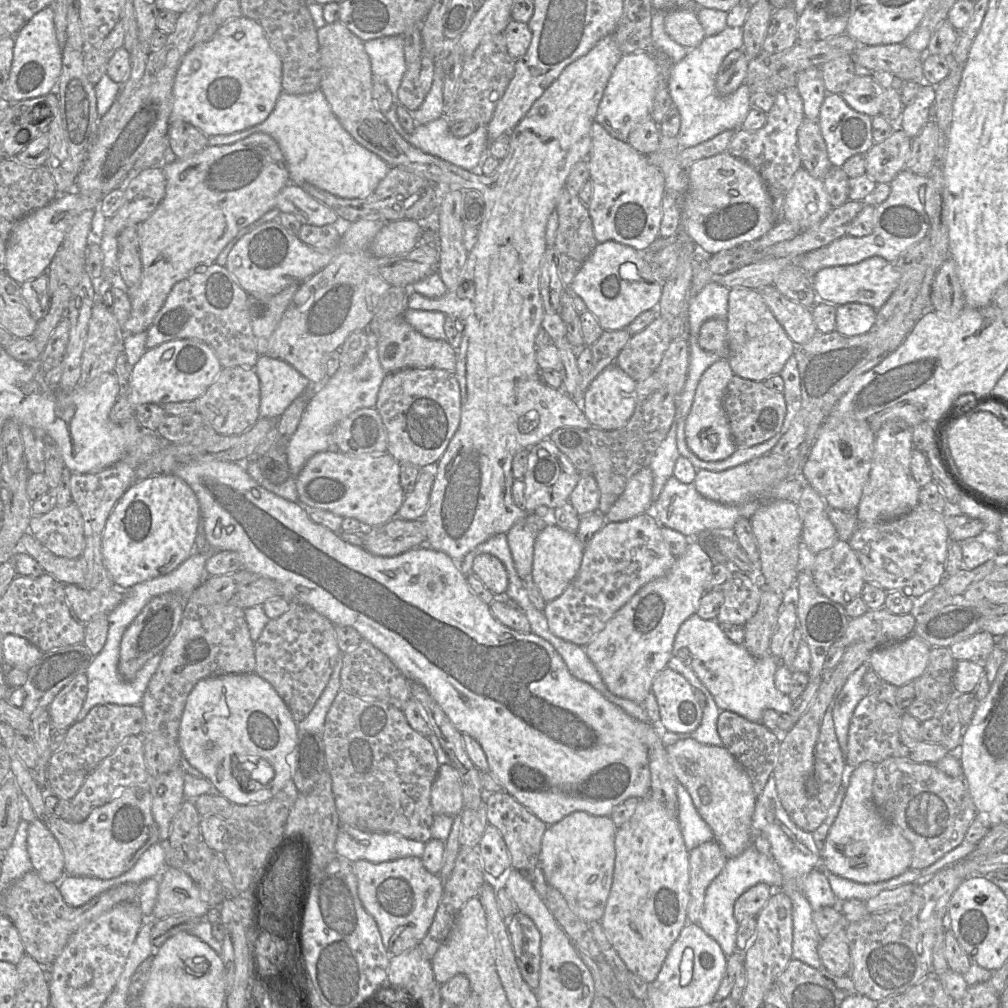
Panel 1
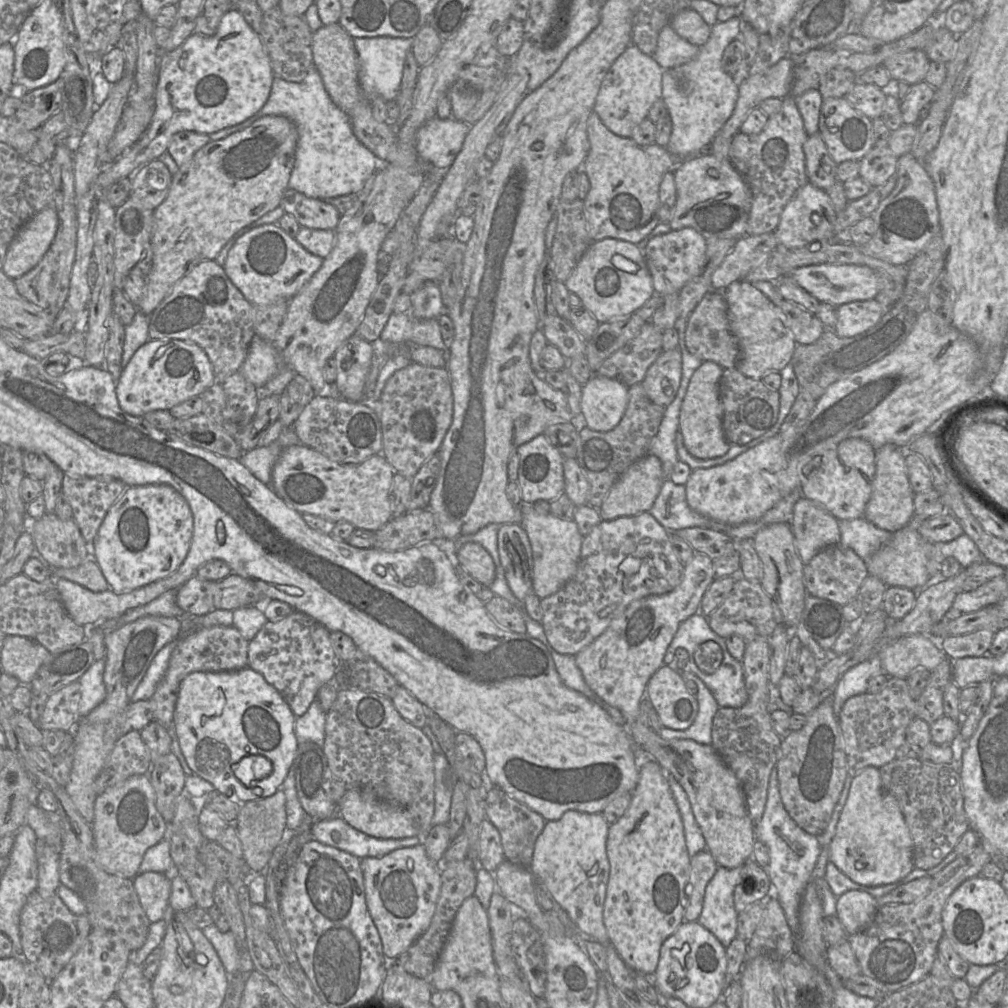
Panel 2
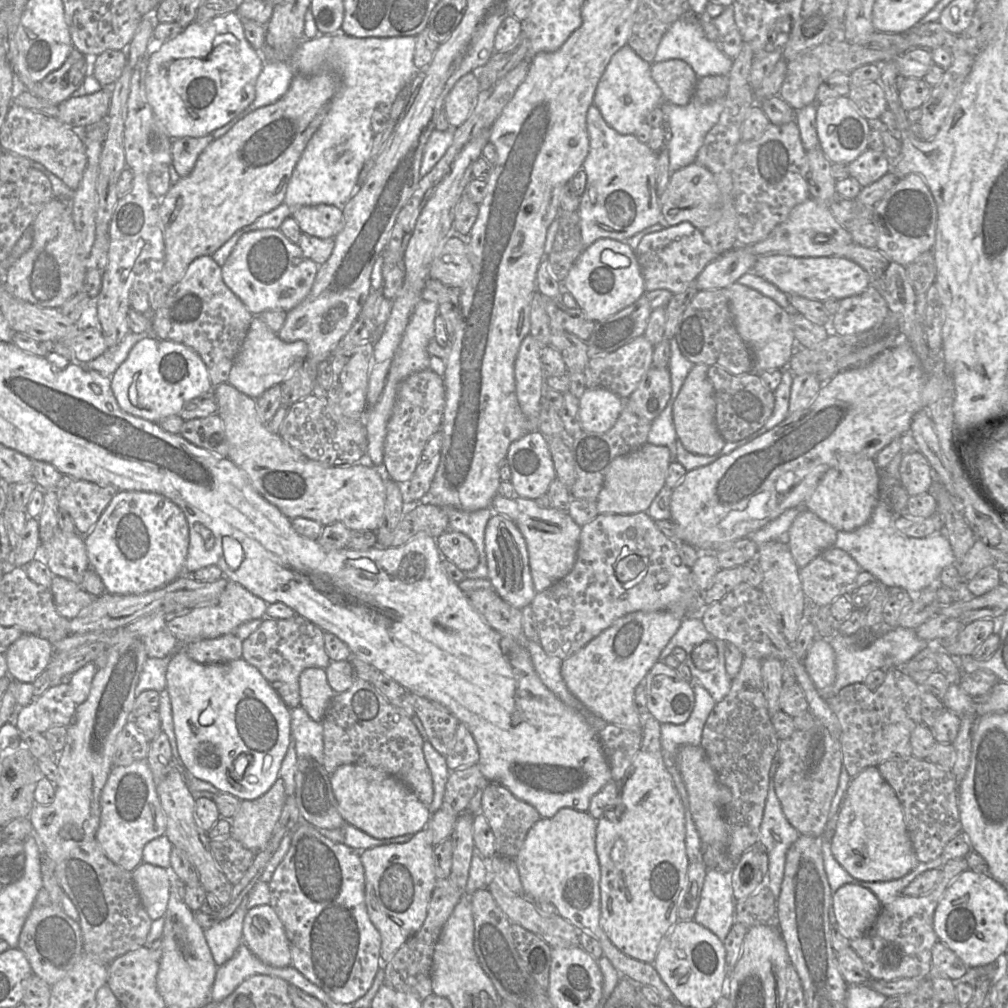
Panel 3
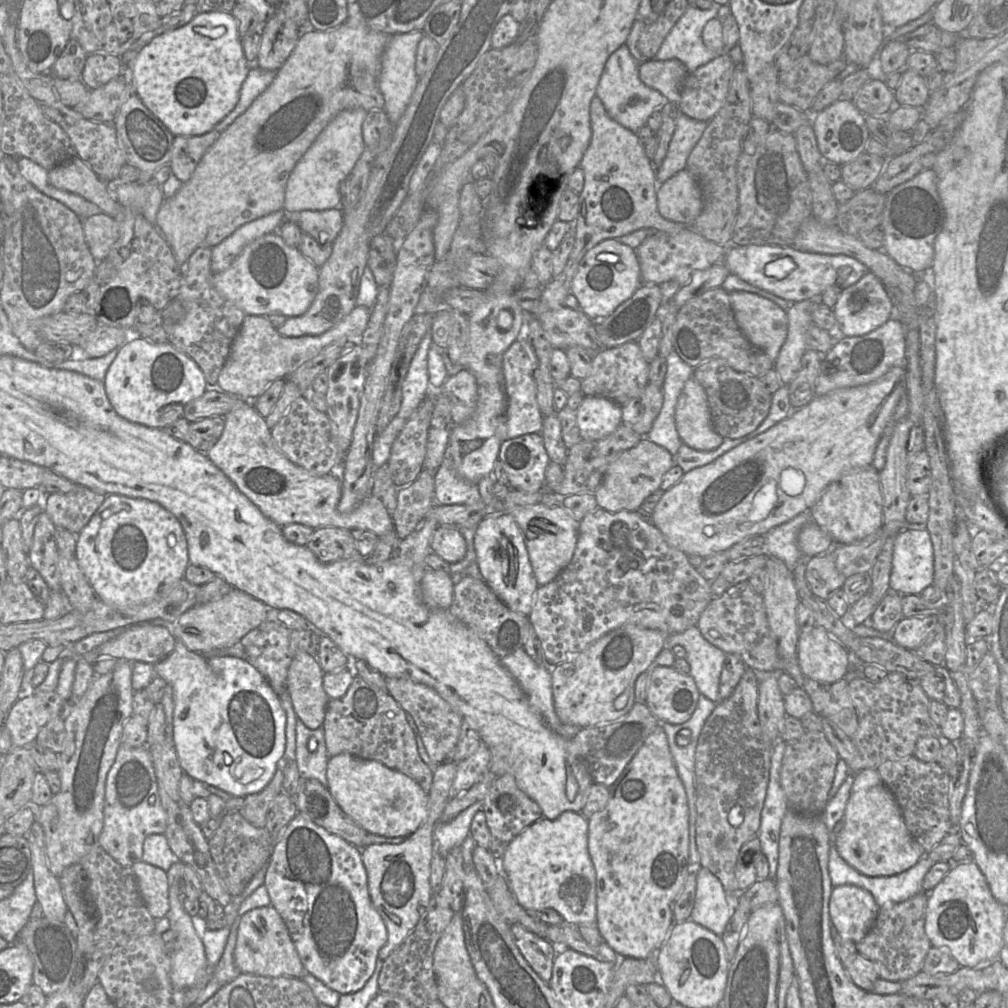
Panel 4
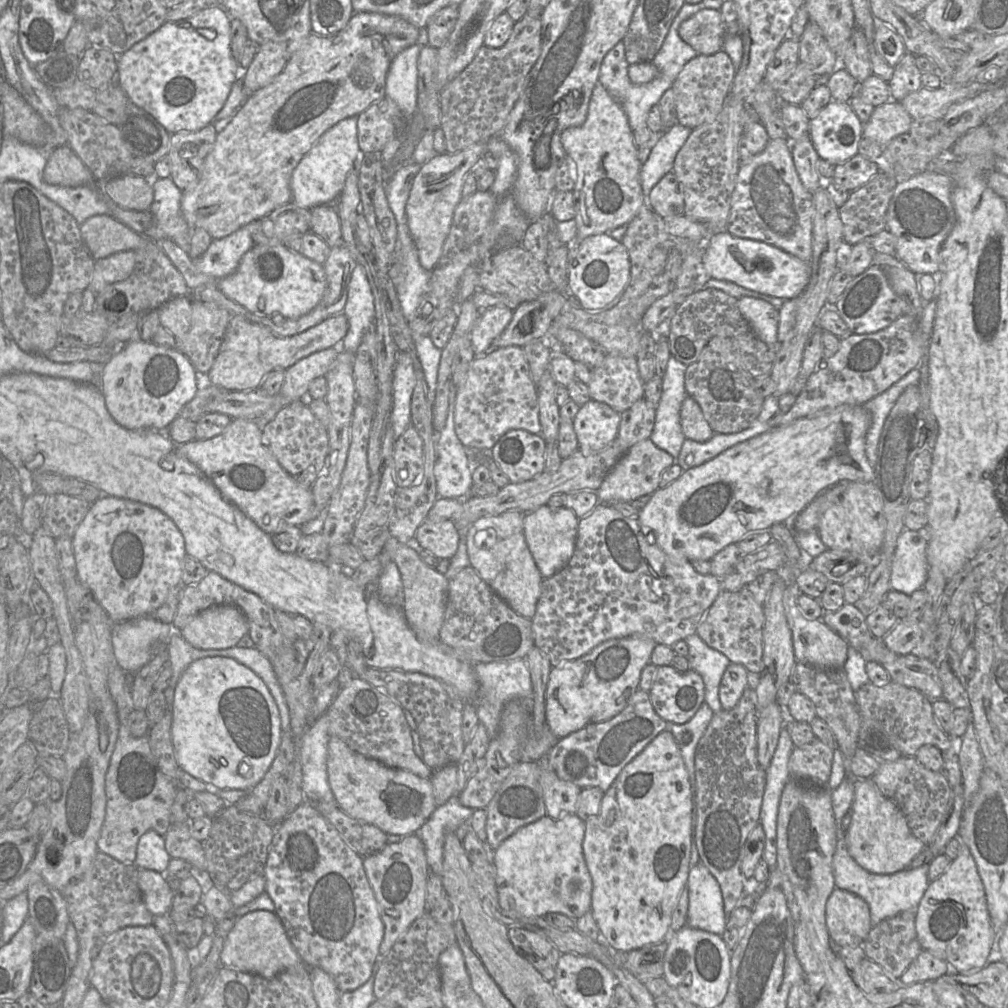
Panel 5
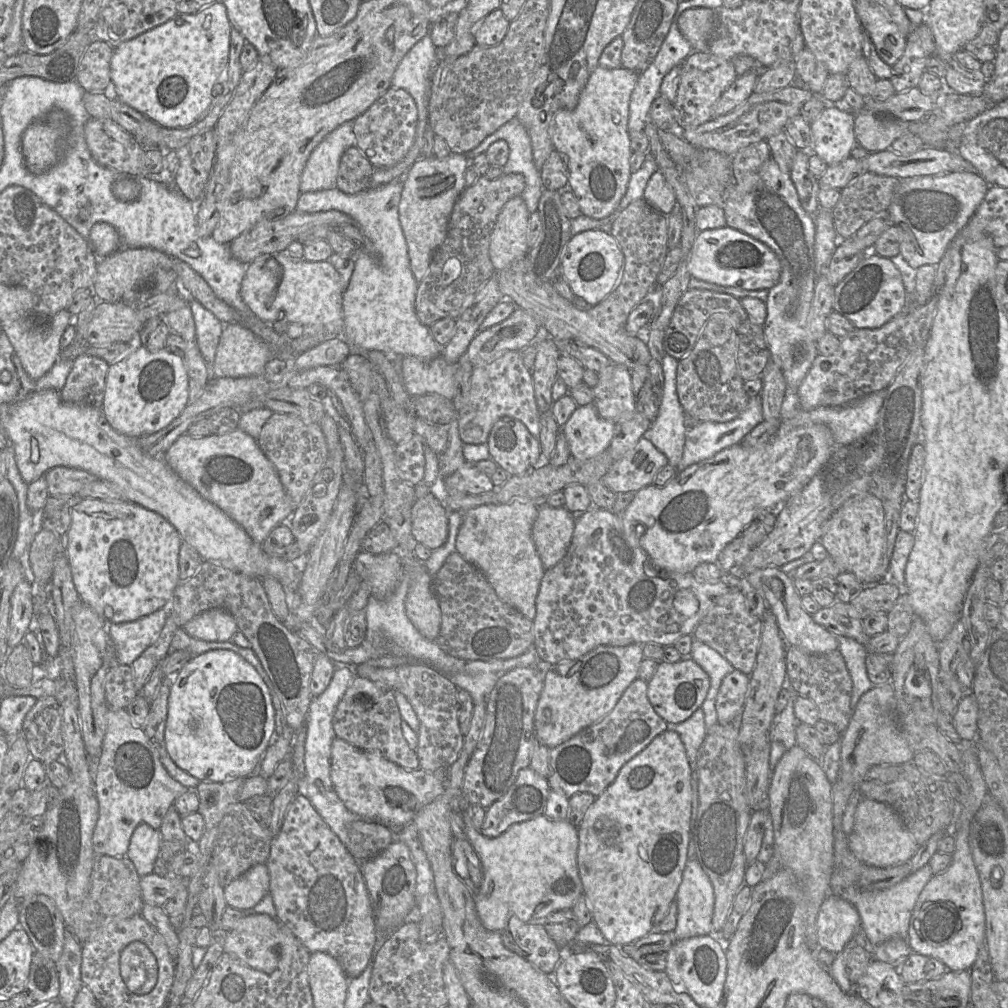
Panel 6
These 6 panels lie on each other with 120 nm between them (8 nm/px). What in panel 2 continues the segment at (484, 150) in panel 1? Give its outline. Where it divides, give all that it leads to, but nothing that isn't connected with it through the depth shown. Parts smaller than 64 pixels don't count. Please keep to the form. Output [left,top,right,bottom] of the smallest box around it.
[416,117,471,170]

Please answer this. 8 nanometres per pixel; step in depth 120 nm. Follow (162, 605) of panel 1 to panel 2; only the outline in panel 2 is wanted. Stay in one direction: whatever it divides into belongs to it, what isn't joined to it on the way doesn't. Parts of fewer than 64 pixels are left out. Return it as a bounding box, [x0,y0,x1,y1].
[65,616,181,825]

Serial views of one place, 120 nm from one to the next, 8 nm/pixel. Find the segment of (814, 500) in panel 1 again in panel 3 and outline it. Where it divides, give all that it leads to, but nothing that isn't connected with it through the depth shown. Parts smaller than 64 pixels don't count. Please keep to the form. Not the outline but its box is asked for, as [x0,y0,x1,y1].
[788,509,838,566]

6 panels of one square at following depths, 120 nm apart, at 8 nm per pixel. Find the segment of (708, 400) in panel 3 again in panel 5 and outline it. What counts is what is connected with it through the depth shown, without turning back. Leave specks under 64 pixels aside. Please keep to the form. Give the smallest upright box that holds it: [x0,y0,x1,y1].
[680,395,715,442]

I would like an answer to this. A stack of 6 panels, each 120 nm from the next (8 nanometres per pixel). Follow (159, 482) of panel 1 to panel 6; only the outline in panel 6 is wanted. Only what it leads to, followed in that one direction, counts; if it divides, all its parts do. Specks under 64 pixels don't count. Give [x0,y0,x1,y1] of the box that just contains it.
[65,498,183,624]

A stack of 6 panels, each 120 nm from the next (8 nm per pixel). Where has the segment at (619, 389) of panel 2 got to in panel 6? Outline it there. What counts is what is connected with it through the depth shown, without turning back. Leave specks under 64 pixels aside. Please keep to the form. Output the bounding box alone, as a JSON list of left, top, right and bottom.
[561,403,615,461]

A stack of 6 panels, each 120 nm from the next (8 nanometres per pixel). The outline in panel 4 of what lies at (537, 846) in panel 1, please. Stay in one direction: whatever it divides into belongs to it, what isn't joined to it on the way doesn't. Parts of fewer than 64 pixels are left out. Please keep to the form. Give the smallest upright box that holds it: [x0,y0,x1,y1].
[482,774,543,859]

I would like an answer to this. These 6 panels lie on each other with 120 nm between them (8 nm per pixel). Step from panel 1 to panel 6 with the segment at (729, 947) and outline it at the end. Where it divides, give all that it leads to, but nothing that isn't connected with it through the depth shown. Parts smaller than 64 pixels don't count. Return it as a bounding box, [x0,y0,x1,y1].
[674,859,713,940]

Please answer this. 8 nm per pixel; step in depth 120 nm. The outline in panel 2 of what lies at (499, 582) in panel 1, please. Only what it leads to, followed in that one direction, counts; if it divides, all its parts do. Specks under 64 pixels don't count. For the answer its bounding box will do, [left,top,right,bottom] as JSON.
[457,542,495,587]

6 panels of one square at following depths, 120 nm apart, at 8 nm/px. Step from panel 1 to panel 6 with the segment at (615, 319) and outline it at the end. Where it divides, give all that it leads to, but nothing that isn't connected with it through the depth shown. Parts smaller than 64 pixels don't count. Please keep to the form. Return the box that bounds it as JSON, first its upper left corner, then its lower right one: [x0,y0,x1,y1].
[561,230,624,306]

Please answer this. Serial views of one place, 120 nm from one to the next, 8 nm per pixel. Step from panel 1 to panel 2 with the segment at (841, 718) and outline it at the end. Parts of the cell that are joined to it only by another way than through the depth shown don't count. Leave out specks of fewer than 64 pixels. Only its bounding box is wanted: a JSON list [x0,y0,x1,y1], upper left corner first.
[832,655,884,718]

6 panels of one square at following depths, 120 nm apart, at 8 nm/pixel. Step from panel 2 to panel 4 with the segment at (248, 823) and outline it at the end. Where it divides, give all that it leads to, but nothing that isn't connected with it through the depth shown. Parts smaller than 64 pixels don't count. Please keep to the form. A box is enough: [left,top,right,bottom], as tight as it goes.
[239,766,283,828]

